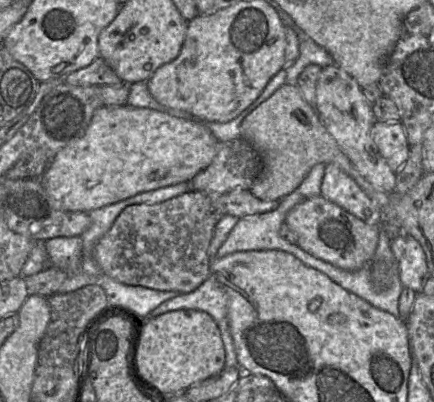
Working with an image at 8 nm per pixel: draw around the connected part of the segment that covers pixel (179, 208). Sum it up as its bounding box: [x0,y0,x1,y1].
[94,189,279,293]

